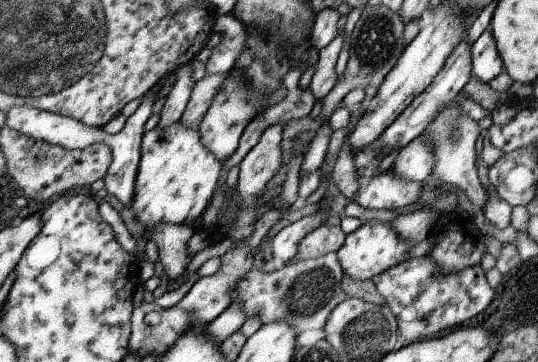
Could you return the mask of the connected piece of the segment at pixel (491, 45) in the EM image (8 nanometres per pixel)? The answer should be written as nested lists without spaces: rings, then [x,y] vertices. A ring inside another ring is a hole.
[[[490,27],[476,39],[471,47],[472,76],[488,84],[505,71],[502,58]]]

